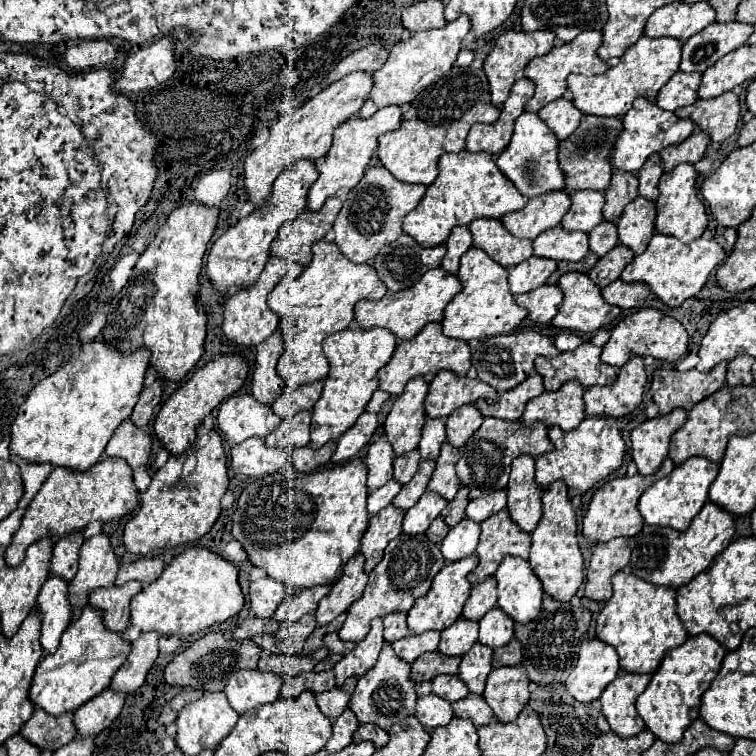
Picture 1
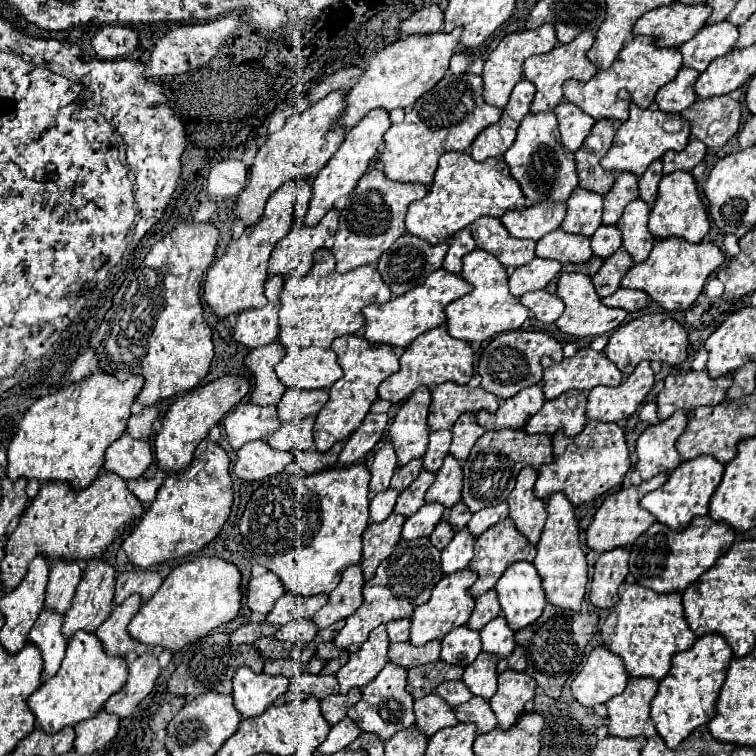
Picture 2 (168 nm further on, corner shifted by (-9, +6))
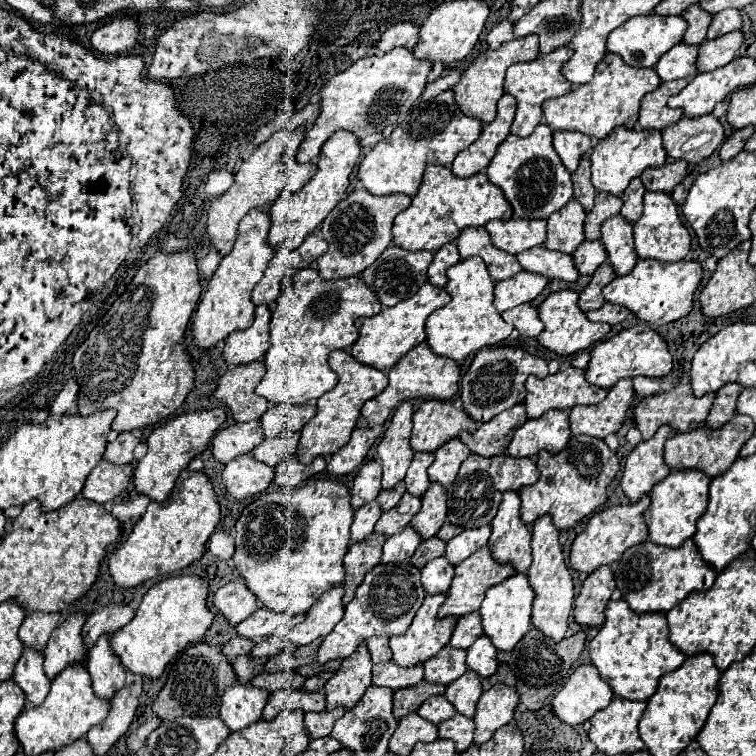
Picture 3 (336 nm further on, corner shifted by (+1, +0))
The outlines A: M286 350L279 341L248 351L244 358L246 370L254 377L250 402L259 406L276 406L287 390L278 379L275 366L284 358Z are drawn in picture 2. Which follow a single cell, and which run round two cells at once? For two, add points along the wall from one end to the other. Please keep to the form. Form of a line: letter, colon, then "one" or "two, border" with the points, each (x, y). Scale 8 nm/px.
A: one

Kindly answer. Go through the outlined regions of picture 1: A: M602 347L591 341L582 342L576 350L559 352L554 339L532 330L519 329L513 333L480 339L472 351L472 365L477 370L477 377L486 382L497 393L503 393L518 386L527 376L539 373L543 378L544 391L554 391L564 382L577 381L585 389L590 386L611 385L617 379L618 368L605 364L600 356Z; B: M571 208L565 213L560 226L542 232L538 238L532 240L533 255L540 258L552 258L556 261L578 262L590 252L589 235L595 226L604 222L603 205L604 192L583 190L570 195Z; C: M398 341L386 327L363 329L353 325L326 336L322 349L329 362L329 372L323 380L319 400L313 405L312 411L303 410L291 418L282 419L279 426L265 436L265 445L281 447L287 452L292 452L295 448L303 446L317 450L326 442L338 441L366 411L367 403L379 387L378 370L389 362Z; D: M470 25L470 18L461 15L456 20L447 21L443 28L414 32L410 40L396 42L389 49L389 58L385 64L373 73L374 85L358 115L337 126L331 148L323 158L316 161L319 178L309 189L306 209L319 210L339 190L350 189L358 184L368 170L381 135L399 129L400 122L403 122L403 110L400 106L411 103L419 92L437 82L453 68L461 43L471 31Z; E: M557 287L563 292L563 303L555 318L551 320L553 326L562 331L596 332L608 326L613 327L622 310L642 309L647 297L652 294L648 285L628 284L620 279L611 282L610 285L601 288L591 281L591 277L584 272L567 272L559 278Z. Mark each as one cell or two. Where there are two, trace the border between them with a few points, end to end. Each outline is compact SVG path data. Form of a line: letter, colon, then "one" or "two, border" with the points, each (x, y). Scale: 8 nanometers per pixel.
A: two, border (560, 353), (555, 357), (549, 358), (538, 356), (534, 360), (536, 372)
B: two, border (560, 226), (569, 231), (579, 230), (587, 233)
C: two, border (312, 411), (309, 428), (308, 445)
D: two, border (399, 107), (395, 104), (389, 104), (377, 109), (368, 117), (357, 115)
E: two, border (602, 289), (602, 297), (609, 303), (618, 305), (622, 309)

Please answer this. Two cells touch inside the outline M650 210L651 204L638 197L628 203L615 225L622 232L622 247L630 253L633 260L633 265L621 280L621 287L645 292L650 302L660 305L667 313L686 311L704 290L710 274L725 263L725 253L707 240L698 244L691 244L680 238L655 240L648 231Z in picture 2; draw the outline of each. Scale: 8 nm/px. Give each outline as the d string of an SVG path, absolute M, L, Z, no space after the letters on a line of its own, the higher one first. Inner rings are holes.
M640 200L629 202L618 223L620 232L622 232L622 247L630 253L633 263L644 262L652 247L655 238L648 231L648 217L650 217L651 204Z
M680 238L655 240L648 258L633 263L621 280L621 287L645 292L650 302L660 305L667 313L686 311L704 290L710 274L725 263L725 253L718 247L707 240L698 244Z

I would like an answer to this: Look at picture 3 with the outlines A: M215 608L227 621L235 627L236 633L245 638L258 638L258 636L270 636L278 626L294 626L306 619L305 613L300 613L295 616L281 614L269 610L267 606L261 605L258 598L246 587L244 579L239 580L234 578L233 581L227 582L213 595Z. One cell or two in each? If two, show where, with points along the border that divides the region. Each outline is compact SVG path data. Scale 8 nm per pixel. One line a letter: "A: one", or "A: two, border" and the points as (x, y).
A: two, border (261, 607), (258, 607), (234, 626)

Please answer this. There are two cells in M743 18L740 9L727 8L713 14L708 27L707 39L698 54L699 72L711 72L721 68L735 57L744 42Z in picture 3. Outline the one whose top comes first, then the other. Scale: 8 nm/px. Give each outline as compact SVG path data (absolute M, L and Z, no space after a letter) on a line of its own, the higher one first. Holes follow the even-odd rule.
M727 8L713 14L712 23L708 27L707 39L715 40L727 32L741 29L743 26L743 18L740 14L740 9Z
M741 29L727 32L715 40L706 39L698 54L697 68L699 72L711 72L721 68L735 57L744 42L744 31Z

